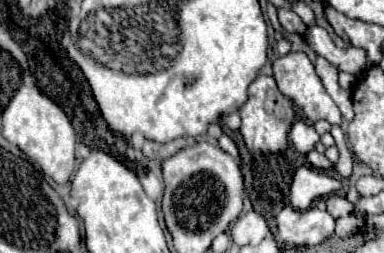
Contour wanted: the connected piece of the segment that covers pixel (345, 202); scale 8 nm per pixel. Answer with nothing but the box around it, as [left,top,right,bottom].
[327,195,355,217]

